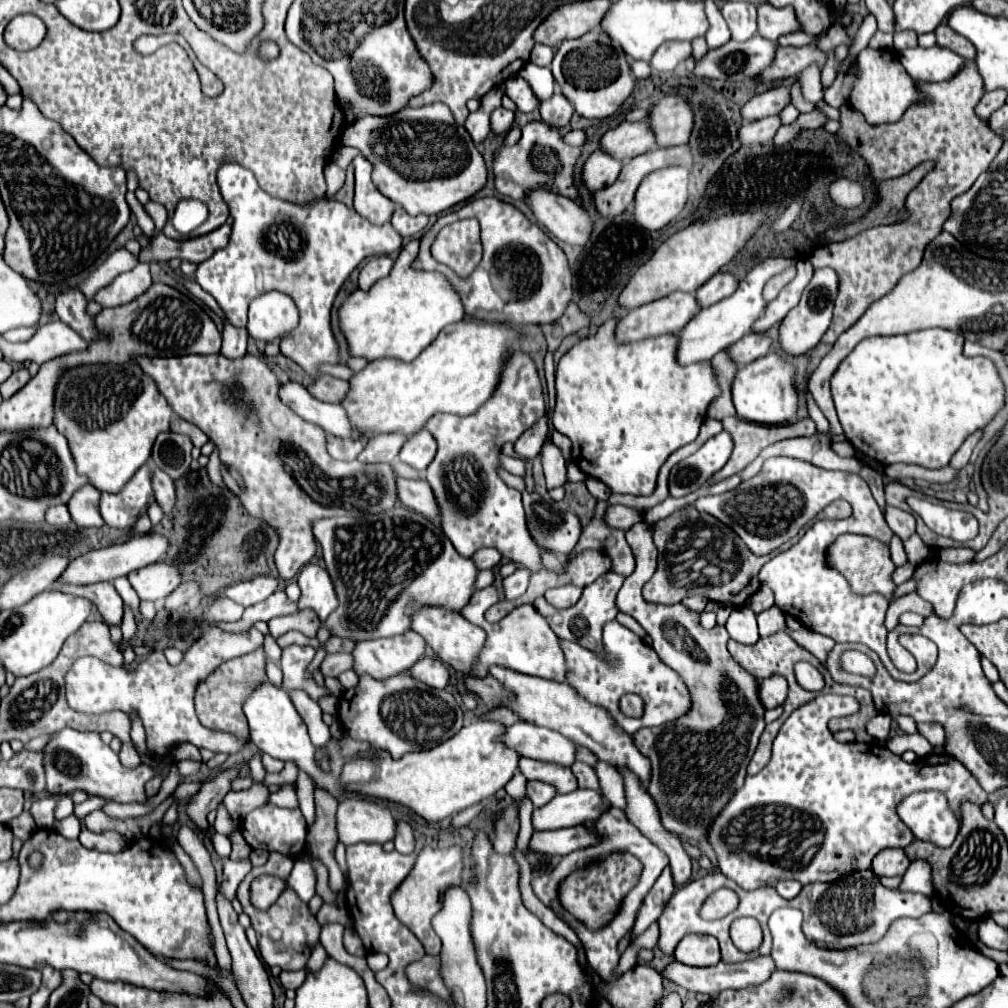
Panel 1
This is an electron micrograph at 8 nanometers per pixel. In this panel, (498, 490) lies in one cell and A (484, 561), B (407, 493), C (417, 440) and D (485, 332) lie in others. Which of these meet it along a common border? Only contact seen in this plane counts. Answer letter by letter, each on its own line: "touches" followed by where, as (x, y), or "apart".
A: touches (489, 547)
B: touches (434, 495)
C: touches (436, 447)
D: touches (484, 402)

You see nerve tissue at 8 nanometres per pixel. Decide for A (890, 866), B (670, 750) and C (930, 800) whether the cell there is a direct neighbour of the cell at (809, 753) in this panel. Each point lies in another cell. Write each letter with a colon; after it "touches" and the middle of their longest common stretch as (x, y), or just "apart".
A: touches (883, 850)
B: touches (724, 806)
C: touches (924, 791)

